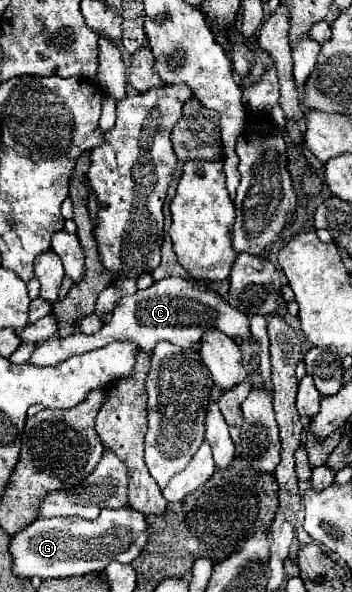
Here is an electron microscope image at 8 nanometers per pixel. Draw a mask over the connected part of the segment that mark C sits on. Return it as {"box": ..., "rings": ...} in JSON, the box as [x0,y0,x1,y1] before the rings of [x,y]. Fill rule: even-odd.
{"box":[29,278,251,366],"rings":[[[163,278],[159,282],[153,282],[145,290],[137,290],[135,294],[123,298],[117,308],[113,310],[113,318],[97,332],[97,334],[71,334],[67,338],[49,338],[41,344],[37,344],[35,352],[29,358],[29,364],[33,366],[55,366],[69,356],[85,354],[95,348],[107,346],[115,340],[129,340],[135,342],[143,352],[151,352],[157,342],[167,340],[179,348],[193,348],[201,342],[203,332],[217,328],[219,332],[227,334],[233,340],[251,340],[251,328],[249,328],[249,316],[229,306],[217,292],[213,292],[207,286],[201,286],[195,280],[183,280],[183,278]]]}

